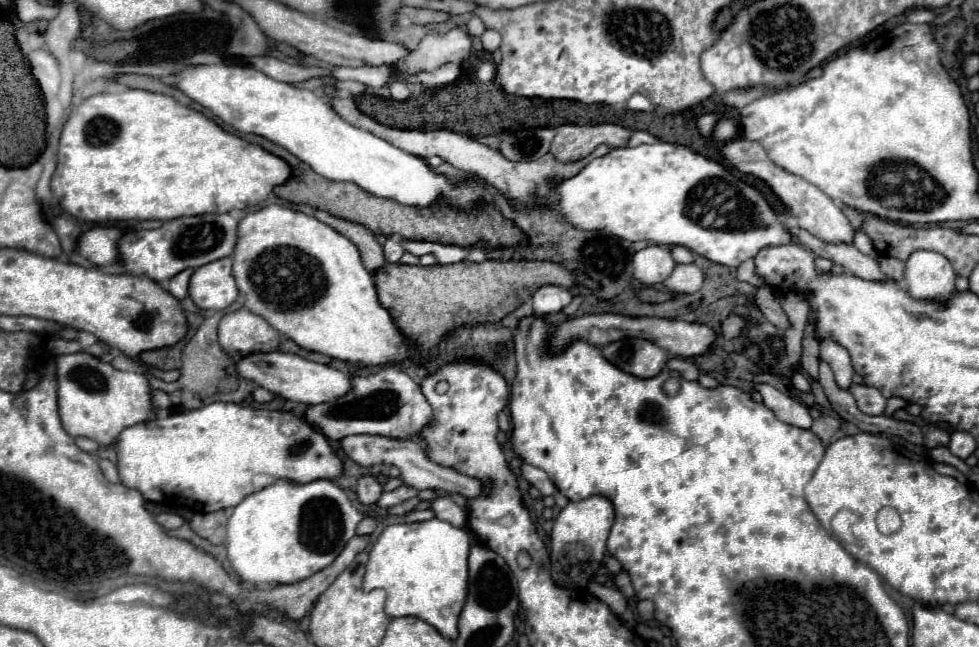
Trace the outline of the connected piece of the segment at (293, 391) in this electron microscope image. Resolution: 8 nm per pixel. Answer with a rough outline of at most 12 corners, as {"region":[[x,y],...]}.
{"region":[[251,352],[239,376],[301,404],[331,402],[351,378],[297,354]]}

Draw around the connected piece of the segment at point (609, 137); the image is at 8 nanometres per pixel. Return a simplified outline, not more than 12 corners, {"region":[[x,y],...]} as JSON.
{"region":[[563,124],[549,152],[577,162],[599,144],[627,146],[617,124]]}

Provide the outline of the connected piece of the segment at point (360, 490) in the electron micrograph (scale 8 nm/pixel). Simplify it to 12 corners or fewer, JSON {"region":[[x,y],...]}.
{"region":[[361,476],[357,498],[361,504],[375,504],[381,484],[373,476]]}

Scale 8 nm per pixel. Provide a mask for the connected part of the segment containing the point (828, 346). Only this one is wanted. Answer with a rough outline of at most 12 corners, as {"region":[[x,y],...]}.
{"region":[[821,342],[821,360],[835,374],[839,388],[849,388],[853,366],[847,350]]}

